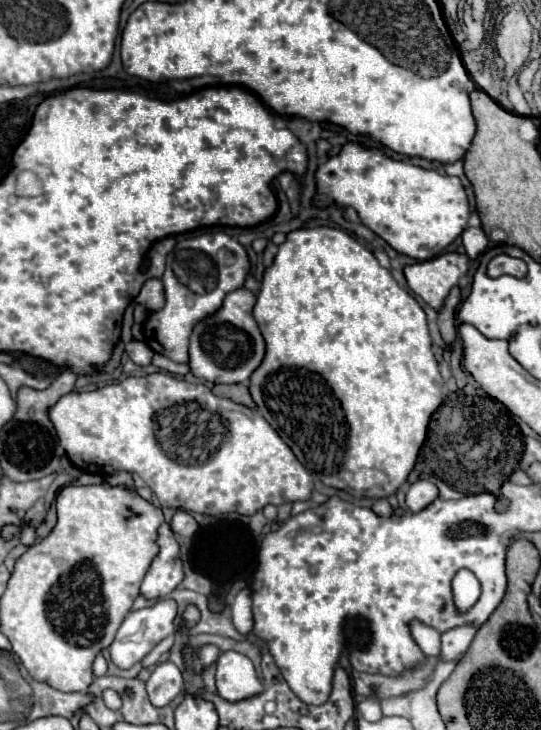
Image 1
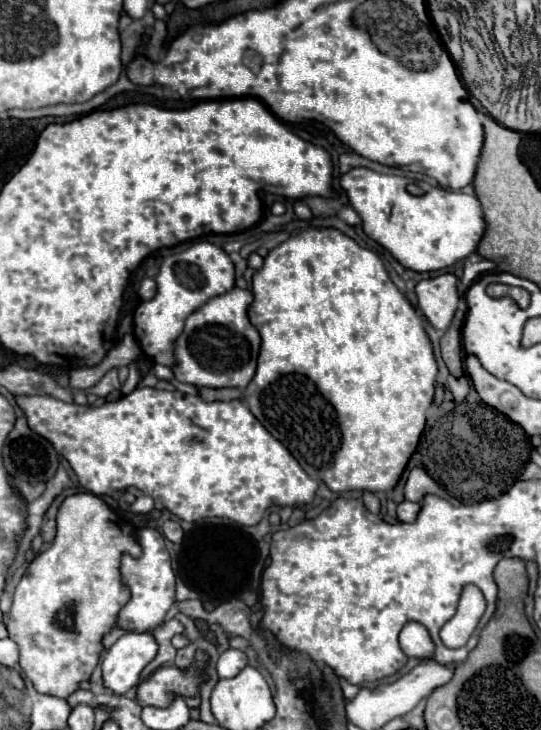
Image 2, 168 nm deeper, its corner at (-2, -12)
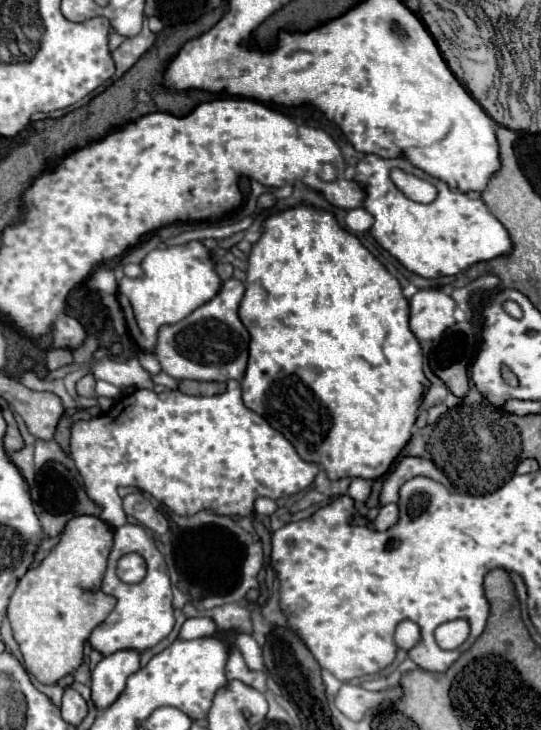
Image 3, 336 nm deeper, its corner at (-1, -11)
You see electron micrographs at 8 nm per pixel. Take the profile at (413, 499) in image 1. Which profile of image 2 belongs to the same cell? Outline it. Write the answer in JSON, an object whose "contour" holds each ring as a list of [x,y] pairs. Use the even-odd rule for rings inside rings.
{"contour":[[[401,502],[397,506],[397,516],[401,522],[413,522],[421,510],[419,502]]]}

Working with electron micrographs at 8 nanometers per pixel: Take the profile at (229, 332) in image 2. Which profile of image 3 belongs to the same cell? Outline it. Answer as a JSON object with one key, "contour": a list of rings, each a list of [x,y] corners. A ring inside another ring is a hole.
{"contour":[[[228,279],[222,283],[214,299],[192,311],[186,319],[174,325],[162,325],[154,355],[160,361],[164,373],[174,379],[196,379],[196,381],[230,381],[242,379],[248,361],[250,335],[238,319],[238,303],[244,295],[244,283]]]}

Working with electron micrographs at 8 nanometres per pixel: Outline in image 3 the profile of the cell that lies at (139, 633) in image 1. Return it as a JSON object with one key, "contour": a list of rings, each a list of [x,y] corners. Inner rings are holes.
{"contour":[[[118,651],[104,657],[92,671],[92,701],[98,711],[110,707],[126,687],[126,679],[140,669],[140,653]]]}

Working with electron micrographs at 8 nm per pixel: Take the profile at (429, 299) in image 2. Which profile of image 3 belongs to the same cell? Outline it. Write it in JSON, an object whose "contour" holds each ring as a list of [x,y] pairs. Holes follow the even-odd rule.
{"contour":[[[420,289],[410,299],[410,331],[416,339],[434,341],[438,339],[454,321],[454,299],[440,289]]]}

